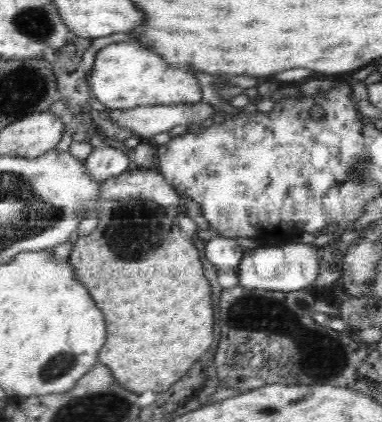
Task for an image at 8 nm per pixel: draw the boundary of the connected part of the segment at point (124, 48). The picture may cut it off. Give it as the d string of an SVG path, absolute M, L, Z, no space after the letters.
M129 40L109 44L96 53L87 75L93 98L109 110L127 110L140 106L199 104L202 90L193 73L169 64L163 56L143 44Z

